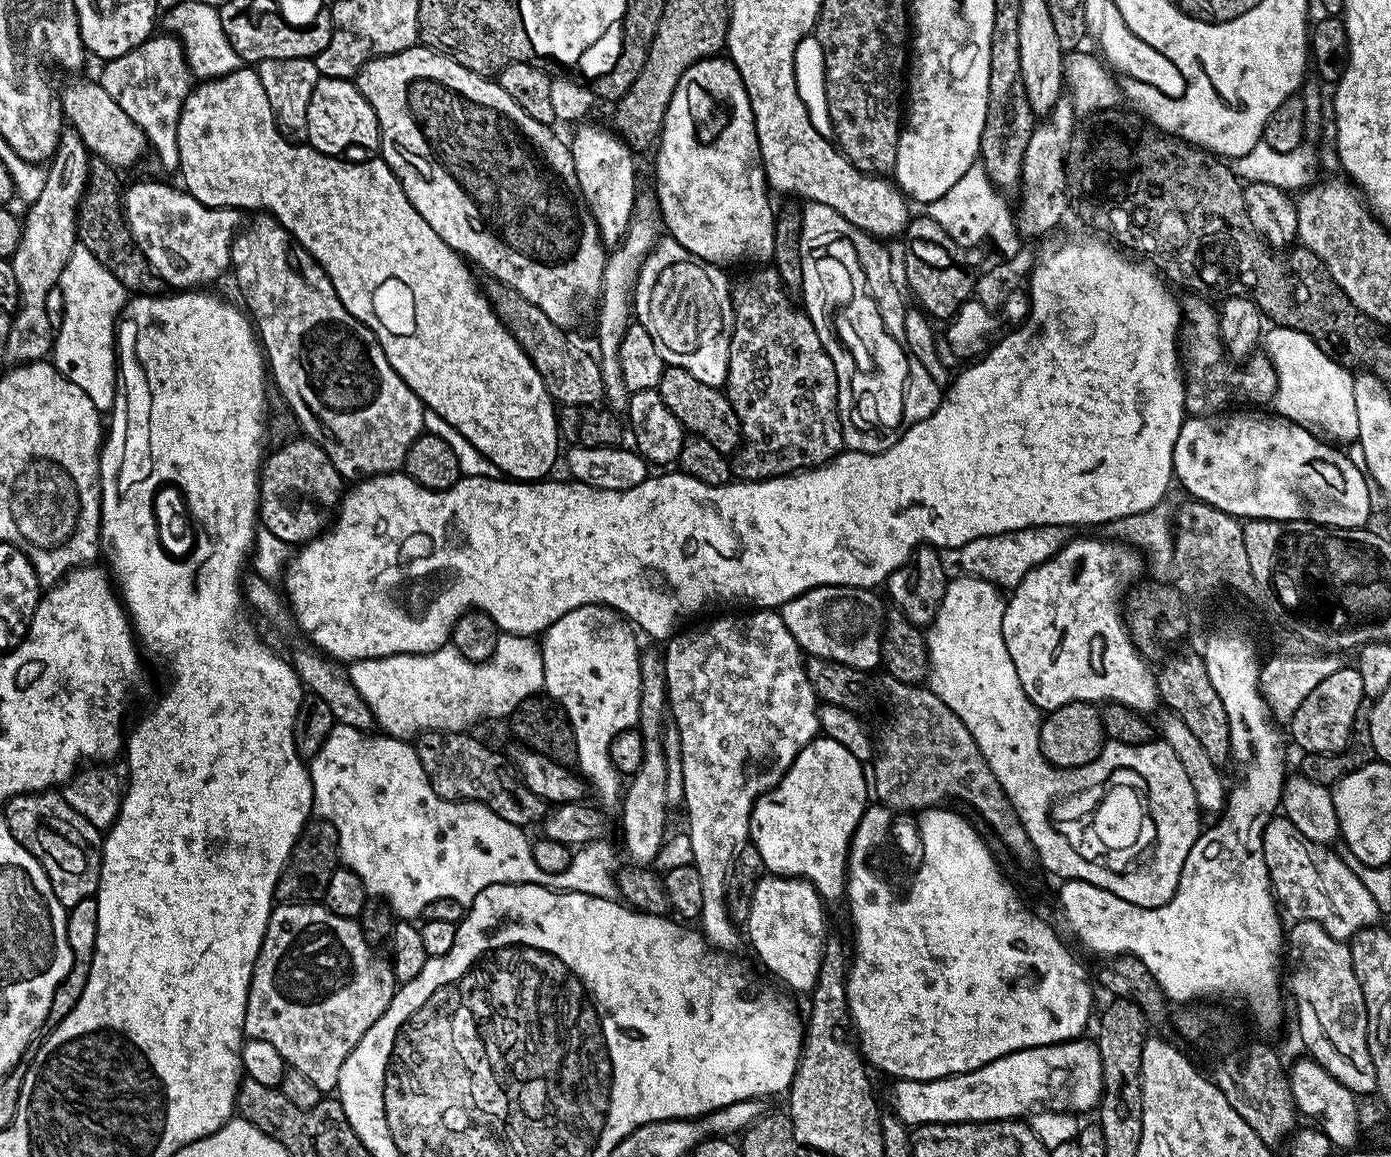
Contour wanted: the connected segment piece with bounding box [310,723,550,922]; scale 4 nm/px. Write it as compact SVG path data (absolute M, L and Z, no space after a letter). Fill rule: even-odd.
M337 723L318 754L311 757L310 775L315 815L329 820L338 830L343 867L354 870L362 878L369 897L387 903L401 921L415 921L415 916L423 914L426 906L435 900L453 900L467 906L479 892L495 884L549 883L548 875L534 862L533 841L528 840L524 833L527 831L470 800L441 800L434 794L415 747L407 739L369 734Z

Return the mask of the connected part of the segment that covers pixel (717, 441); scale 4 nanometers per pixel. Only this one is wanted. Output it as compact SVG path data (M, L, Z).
M665 367L658 389L662 402L670 409L670 414L678 418L678 422L691 435L706 438L719 452L732 454L742 443L740 423L734 414L734 406L730 406L727 395L714 386L706 386L706 382L698 382L694 374L686 374L681 368Z

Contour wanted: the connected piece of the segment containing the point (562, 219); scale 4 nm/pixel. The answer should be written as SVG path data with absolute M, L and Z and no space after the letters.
M427 46L407 48L398 54L379 56L366 62L356 73L354 83L362 94L362 98L366 98L366 102L370 102L370 106L378 118L379 155L388 163L390 170L398 178L406 198L410 198L410 206L414 206L414 210L418 210L418 214L422 214L422 218L426 218L430 230L434 230L434 234L438 234L438 238L442 238L442 242L446 242L446 246L459 252L477 269L480 267L489 272L493 281L510 286L510 290L518 290L518 294L522 294L522 298L526 298L526 302L534 302L534 306L538 306L538 310L542 310L542 314L546 314L546 318L550 318L550 322L554 322L554 326L572 330L576 319L583 312L588 312L591 308L593 311L597 307L604 277L606 245L600 238L598 226L594 222L583 196L580 195L576 163L572 157L571 147L565 141L563 144L552 133L553 129L549 125L534 122L534 118L530 118L530 114L526 114L526 110L522 110L522 106L518 106L518 102L514 102L514 98L510 98L510 94L506 94L506 90L502 90L502 86L495 79L479 72L472 72L451 56Z

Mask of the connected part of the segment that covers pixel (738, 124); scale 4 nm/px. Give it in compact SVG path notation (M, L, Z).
M717 54L706 60L694 61L681 74L668 103L655 152L654 195L667 235L686 246L690 254L717 266L729 266L739 260L771 261L776 237L774 207L768 201L770 189L764 178L764 168L760 165L760 147L750 98L731 60Z

